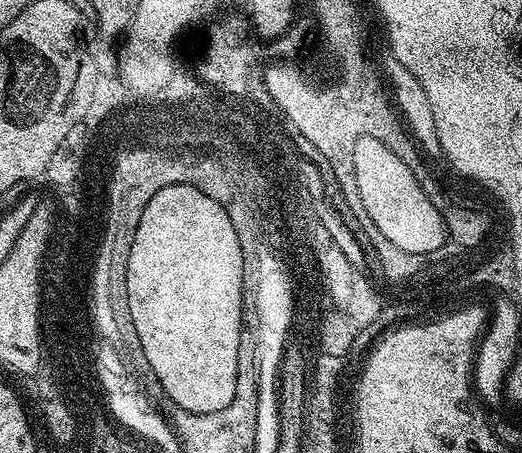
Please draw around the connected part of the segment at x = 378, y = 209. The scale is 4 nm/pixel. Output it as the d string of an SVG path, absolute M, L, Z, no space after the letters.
M364 137L355 143L353 166L363 206L367 207L372 222L392 243L409 253L435 251L444 245L447 230L441 212L433 206L423 187L419 187L415 175L411 175L411 167L407 167L407 163L403 163L395 151L379 143L379 139Z

